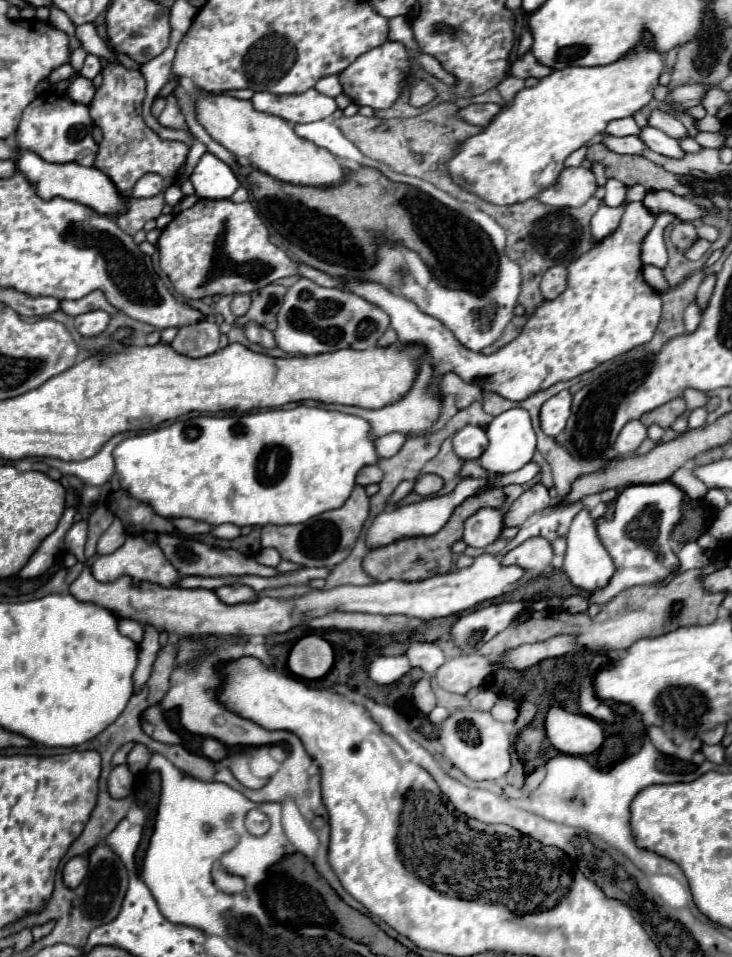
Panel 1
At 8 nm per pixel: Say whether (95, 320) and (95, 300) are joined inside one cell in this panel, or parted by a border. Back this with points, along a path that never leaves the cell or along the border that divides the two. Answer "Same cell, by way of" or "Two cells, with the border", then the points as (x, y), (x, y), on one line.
Two cells, with the border (75, 318), (78, 315), (83, 315), (84, 313), (89, 313), (90, 311), (95, 310), (106, 311), (106, 313), (109, 313), (111, 316)

